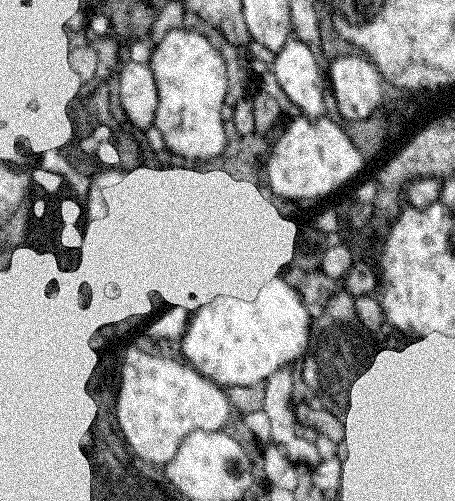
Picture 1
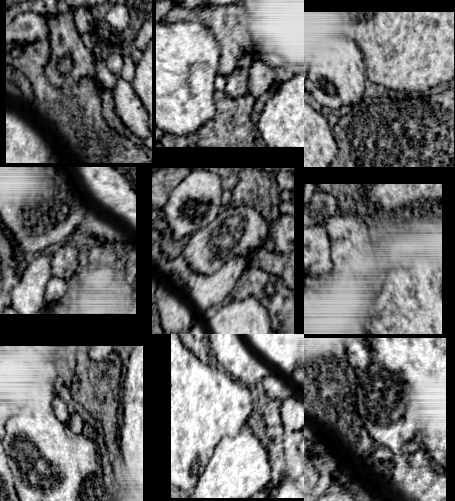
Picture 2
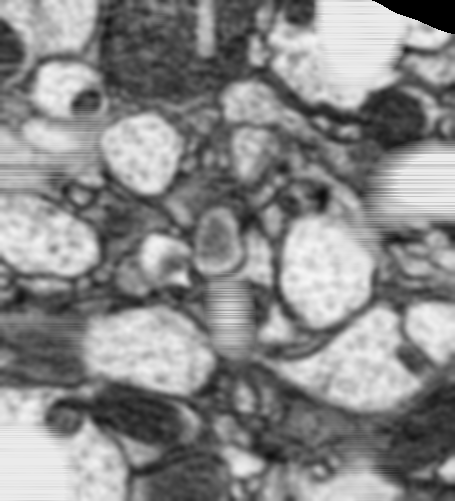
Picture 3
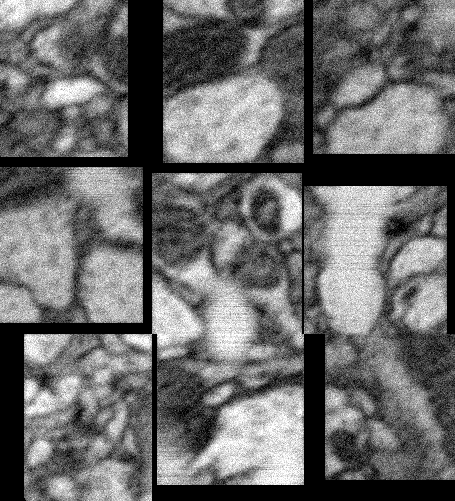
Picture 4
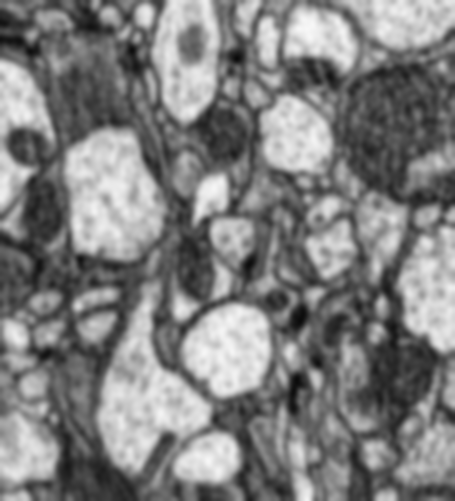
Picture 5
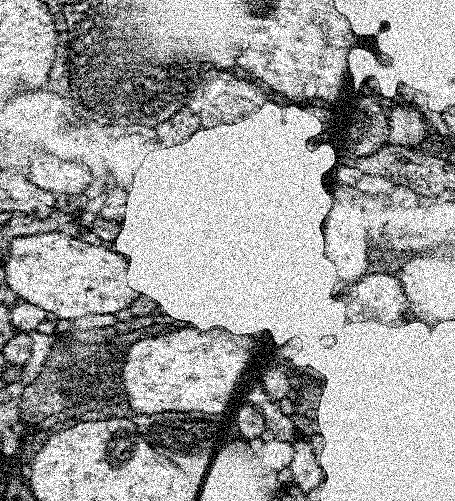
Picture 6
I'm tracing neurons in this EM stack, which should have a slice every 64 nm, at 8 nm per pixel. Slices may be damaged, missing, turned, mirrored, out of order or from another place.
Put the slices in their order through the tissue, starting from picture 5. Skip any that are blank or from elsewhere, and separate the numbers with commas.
5, 6, 3, 2, 4, 1

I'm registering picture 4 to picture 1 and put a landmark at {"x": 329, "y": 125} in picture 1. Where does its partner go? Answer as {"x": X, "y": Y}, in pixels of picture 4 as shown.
{"x": 380, "y": 302}

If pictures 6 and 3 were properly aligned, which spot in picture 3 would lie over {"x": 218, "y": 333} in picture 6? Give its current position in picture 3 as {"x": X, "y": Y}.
{"x": 166, "y": 312}

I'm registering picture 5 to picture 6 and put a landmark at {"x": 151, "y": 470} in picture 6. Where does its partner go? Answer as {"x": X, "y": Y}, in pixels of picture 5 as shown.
{"x": 6, "y": 182}

